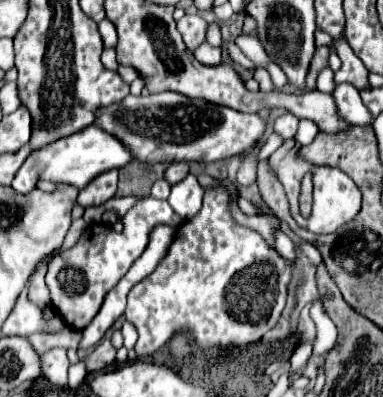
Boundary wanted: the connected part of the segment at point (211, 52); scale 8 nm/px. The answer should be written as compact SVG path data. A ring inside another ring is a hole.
M202 43L196 51L194 51L194 57L196 61L200 61L202 65L208 65L208 67L216 67L222 63L222 49L220 47L212 47L208 43Z

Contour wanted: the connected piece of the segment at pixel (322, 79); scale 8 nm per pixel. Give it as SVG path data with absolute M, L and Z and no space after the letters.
M329 65L319 73L316 85L317 89L324 93L332 93L335 89L334 72Z

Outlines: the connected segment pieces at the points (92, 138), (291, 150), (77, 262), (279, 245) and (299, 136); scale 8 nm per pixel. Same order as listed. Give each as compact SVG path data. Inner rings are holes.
M88 125L88 129L62 137L60 141L54 141L44 149L34 149L18 169L12 181L12 189L22 195L30 193L32 189L36 189L38 179L52 181L52 183L66 183L76 189L82 189L84 185L88 185L88 181L92 181L100 173L110 169L120 169L130 161L132 161L132 153L116 137L112 137L110 133L102 131L96 125Z
M294 139L284 141L282 147L276 149L276 153L268 159L270 169L276 173L276 177L286 189L290 212L295 220L305 219L299 210L300 179L312 170L312 164L298 155L298 149L300 145Z
M142 197L134 203L132 209L128 209L128 213L122 217L122 223L122 233L116 233L106 223L86 227L80 241L72 249L54 257L48 265L46 285L52 295L52 305L74 329L84 329L96 317L106 293L116 287L116 283L128 273L132 263L144 253L152 229L156 225L170 225L172 229L176 229L182 219L172 211L168 201Z
M280 229L276 231L275 249L286 259L296 263L295 246L291 239L282 233Z
M300 121L294 139L296 139L300 145L308 145L308 143L312 143L312 139L314 139L316 135L318 135L318 127L312 125L312 121Z

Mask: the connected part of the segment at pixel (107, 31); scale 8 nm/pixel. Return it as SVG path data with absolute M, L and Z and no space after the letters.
M102 19L98 23L98 27L100 27L100 35L104 39L104 45L106 47L114 47L116 41L118 41L118 37L116 37L116 27L112 25L112 21L110 19Z

